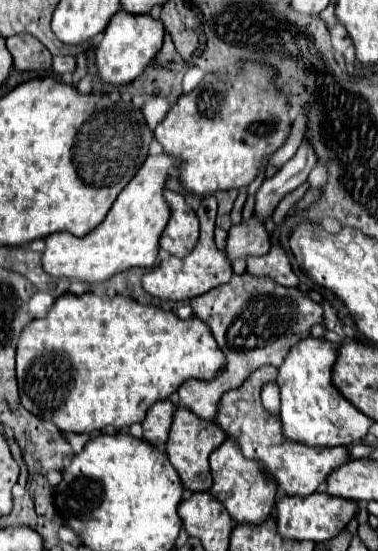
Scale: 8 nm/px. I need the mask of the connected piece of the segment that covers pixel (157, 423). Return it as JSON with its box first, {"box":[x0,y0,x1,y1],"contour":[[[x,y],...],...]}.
{"box":[143,399,177,451],"contour":[[[169,399],[157,401],[149,411],[143,421],[143,439],[155,445],[159,451],[165,451],[165,443],[169,437],[169,429],[173,423],[173,413],[177,405]]]}

